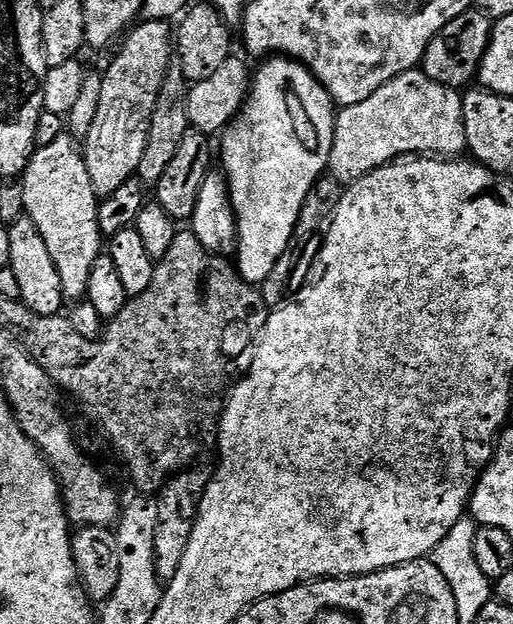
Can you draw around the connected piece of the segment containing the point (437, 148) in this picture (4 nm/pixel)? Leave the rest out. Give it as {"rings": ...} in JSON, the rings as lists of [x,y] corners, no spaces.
{"rings":[[[417,69],[390,81],[374,97],[366,97],[366,101],[337,114],[328,166],[338,182],[351,185],[401,157],[456,157],[465,147],[461,92],[430,81],[423,70]]]}

